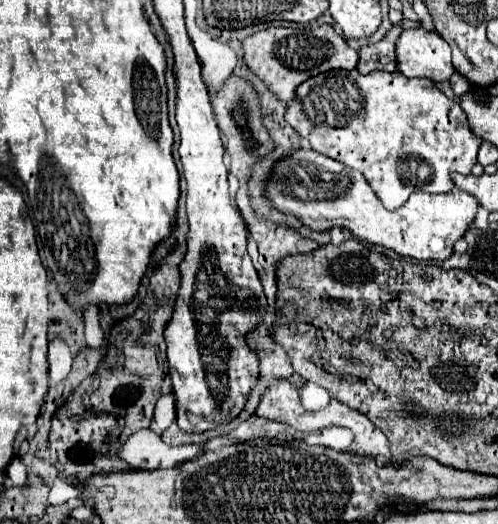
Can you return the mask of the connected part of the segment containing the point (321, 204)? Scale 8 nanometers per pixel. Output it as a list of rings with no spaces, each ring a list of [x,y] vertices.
[[[293,149],[281,161],[275,163],[265,183],[265,199],[273,209],[301,219],[301,223],[311,231],[325,233],[325,231],[331,231],[333,227],[341,227],[341,229],[347,229],[353,237],[357,237],[363,243],[381,245],[381,247],[393,249],[403,257],[411,257],[417,261],[445,261],[453,253],[453,243],[463,237],[463,233],[467,231],[469,223],[475,219],[475,213],[479,209],[477,201],[469,193],[453,189],[443,195],[413,193],[405,201],[405,205],[401,205],[395,211],[387,211],[381,205],[381,201],[375,197],[375,193],[371,193],[371,187],[367,185],[367,181],[359,171],[311,149]]]

